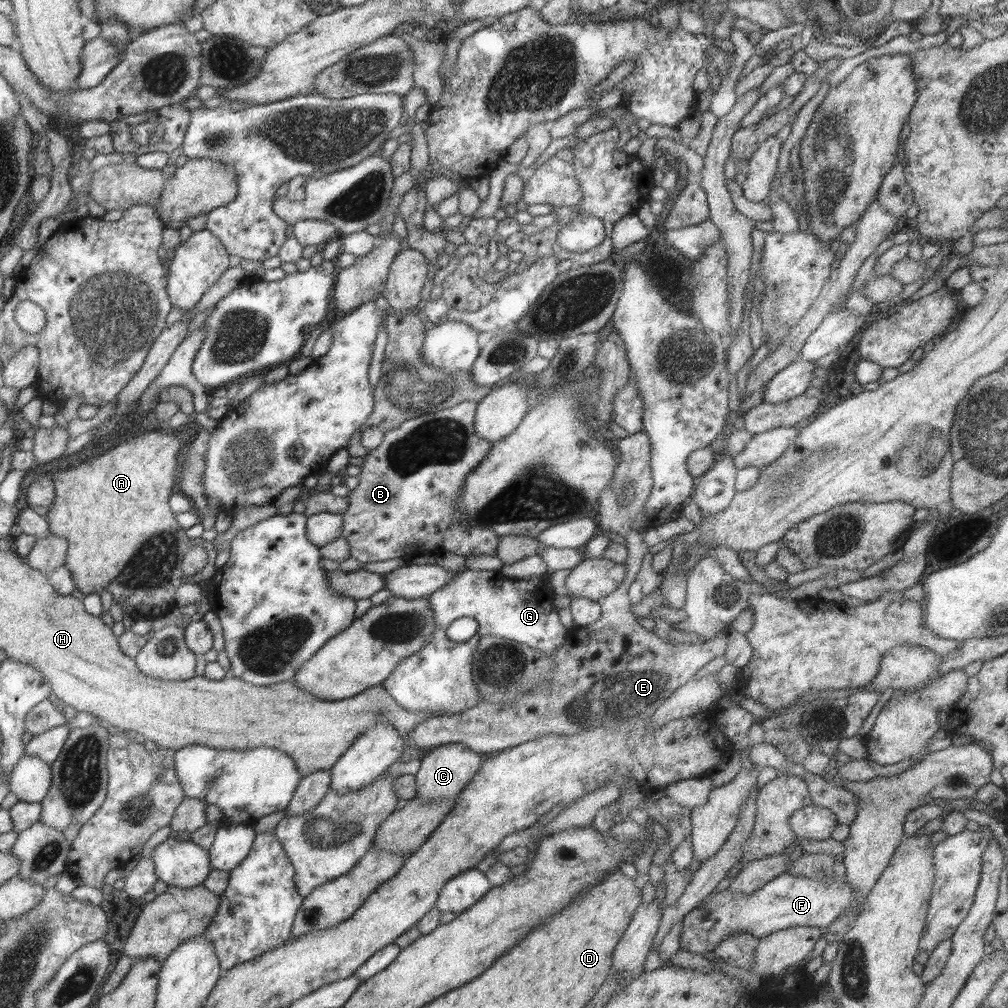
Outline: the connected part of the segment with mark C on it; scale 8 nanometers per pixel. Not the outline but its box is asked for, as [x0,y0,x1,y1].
[414,743,482,803]

